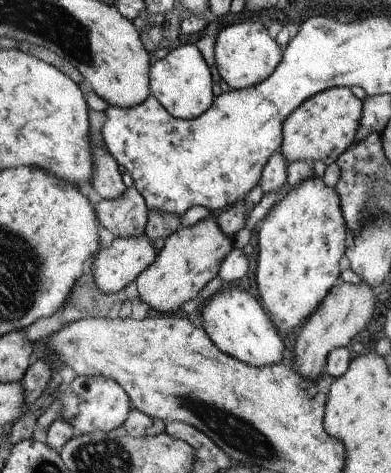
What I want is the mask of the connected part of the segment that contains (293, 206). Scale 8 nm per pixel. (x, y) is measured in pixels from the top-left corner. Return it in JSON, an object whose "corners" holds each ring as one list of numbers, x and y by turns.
{"corners":[[317,175,305,179,295,187,291,187,281,199,276,201,266,219,261,221,260,228,257,235,259,253,257,253,257,279,255,279,259,288,259,297,265,304,265,309,273,315,273,321,279,331,296,332,323,302,341,273,339,262,345,254,349,235,339,195]]}

